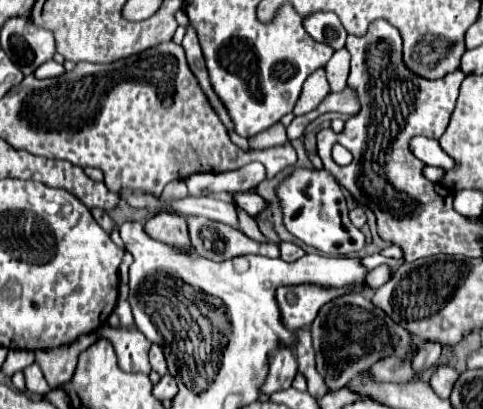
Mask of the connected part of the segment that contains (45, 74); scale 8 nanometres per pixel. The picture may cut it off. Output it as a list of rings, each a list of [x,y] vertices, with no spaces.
[[[49,60],[49,62],[41,64],[41,66],[35,70],[37,78],[51,78],[51,76],[59,76],[61,72],[65,72],[65,68],[63,68],[61,64],[57,64],[55,60]]]

